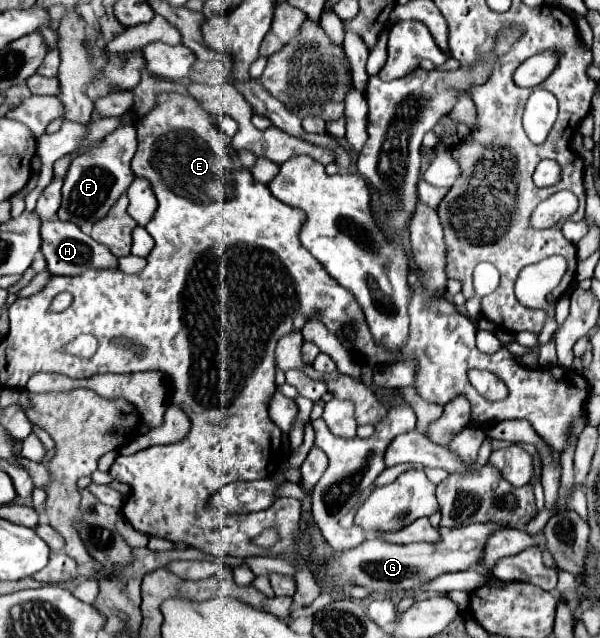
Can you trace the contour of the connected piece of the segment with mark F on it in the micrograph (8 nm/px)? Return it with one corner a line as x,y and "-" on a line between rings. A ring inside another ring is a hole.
122,125
114,133
106,135
102,147
74,159
64,179
62,205
58,209
58,217
64,221
72,221
84,233
90,233
92,225
100,221
118,201
118,197
130,187
134,179
134,173
130,169
134,153
136,153
136,127

